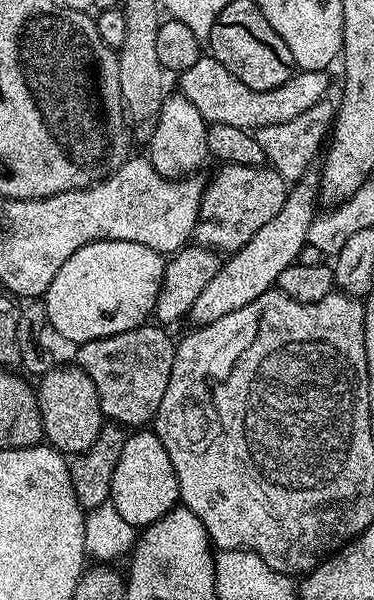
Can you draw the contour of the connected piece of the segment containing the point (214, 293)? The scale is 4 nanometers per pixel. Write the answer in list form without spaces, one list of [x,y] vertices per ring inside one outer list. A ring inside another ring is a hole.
[[[311,170],[293,181],[279,213],[274,214],[267,225],[260,226],[240,251],[229,253],[228,258],[219,263],[212,282],[200,290],[200,298],[196,298],[190,307],[188,316],[195,320],[195,325],[211,324],[216,318],[224,318],[224,314],[233,314],[235,310],[248,306],[248,302],[256,302],[260,294],[277,285],[280,274],[284,274],[288,266],[295,264],[301,248],[307,244],[309,227],[320,208],[318,178],[319,173]]]

